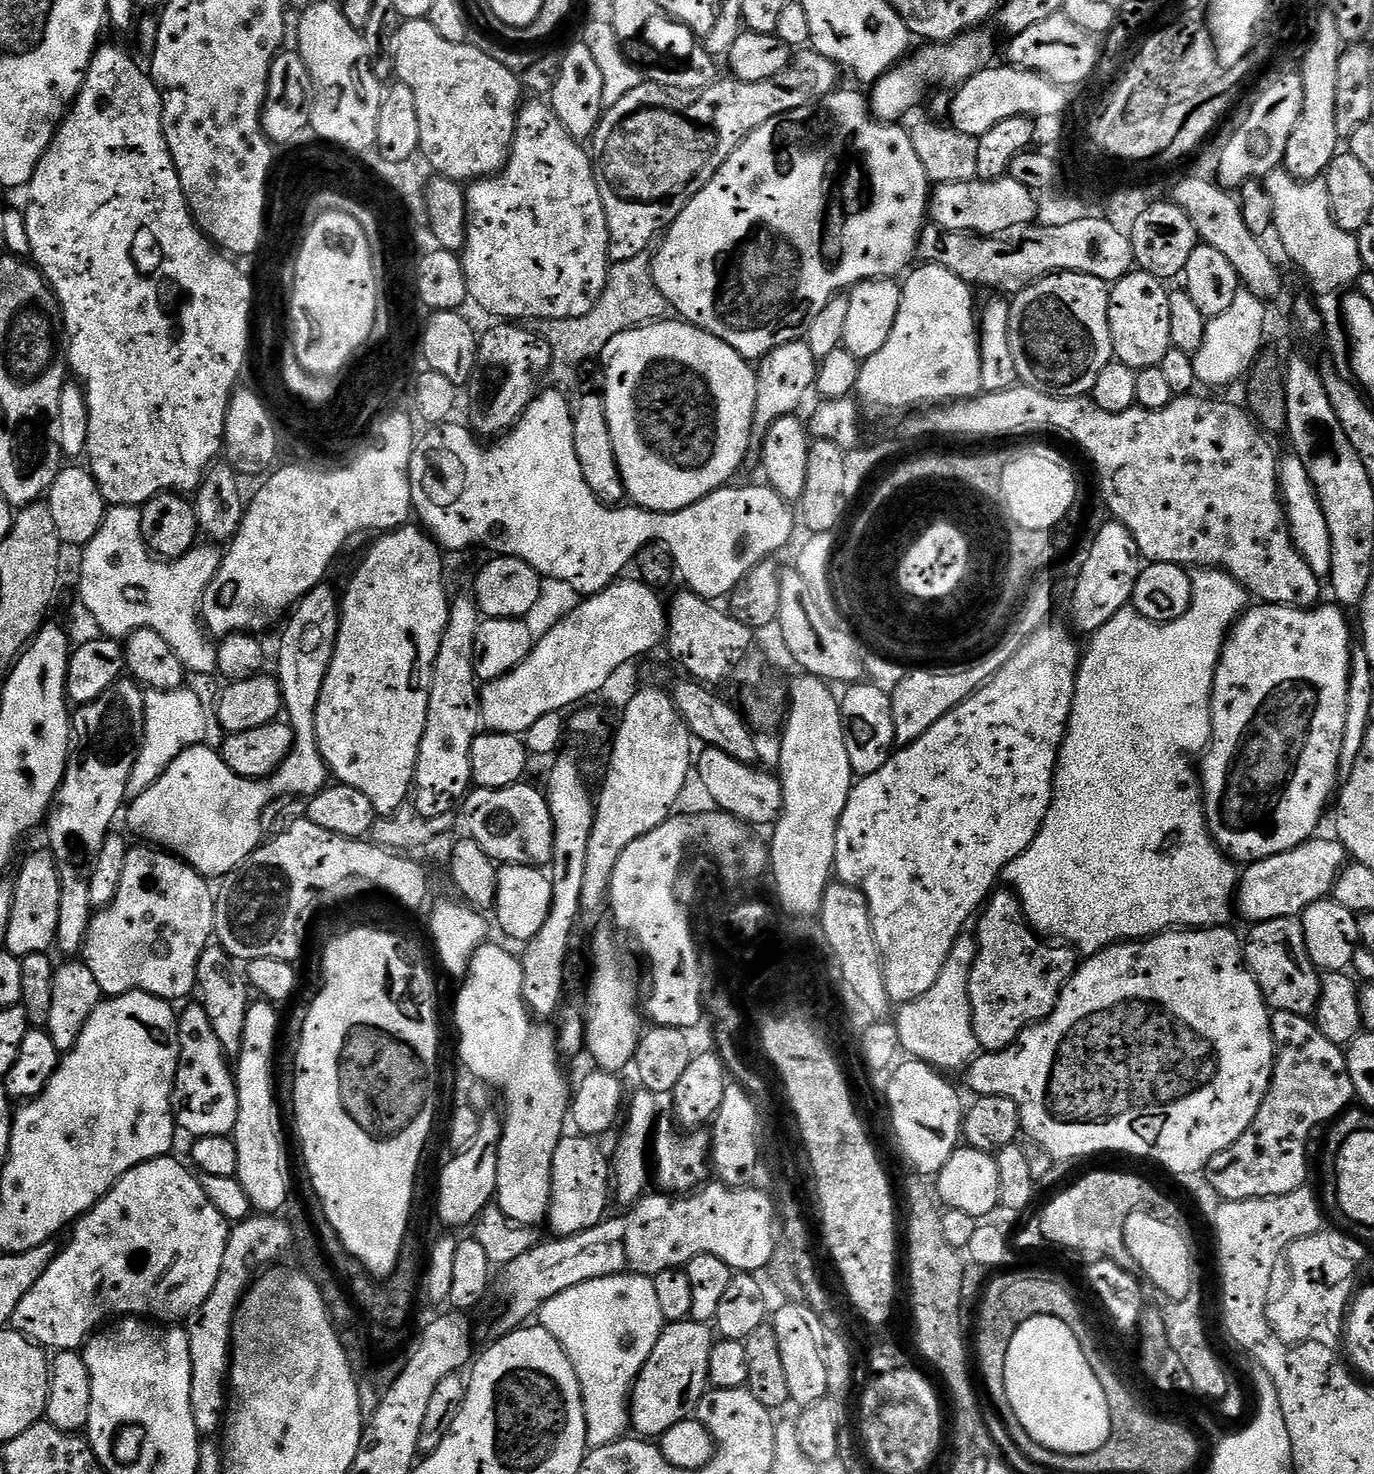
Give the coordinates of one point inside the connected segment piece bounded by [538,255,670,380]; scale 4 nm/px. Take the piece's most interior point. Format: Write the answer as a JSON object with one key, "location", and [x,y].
{"location":[631,299]}

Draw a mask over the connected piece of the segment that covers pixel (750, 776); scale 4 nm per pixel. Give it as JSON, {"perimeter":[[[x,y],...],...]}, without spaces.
{"perimeter":[[[705,747],[704,753],[698,756],[698,776],[700,784],[708,791],[708,796],[713,800],[715,807],[722,812],[729,812],[738,820],[744,821],[749,826],[756,824],[775,825],[780,819],[780,812],[784,809],[784,787],[780,784],[779,775],[768,772],[759,772],[759,767],[743,764],[730,754],[717,748]]]}

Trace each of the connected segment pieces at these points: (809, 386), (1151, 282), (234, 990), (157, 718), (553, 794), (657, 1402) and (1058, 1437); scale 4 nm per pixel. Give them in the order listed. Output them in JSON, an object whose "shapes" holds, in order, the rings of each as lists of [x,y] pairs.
{"shapes":[[[[795,340],[786,346],[778,346],[778,350],[770,350],[758,364],[758,379],[756,389],[756,413],[752,423],[753,437],[767,436],[771,428],[782,418],[793,415],[796,407],[807,398],[808,392],[813,391],[816,383],[816,370],[818,361],[814,350],[803,340]]],[[[1133,270],[1110,288],[1110,334],[1112,350],[1119,363],[1137,370],[1158,368],[1172,348],[1170,298],[1165,281]]],[[[209,943],[206,950],[202,950],[202,958],[198,958],[196,971],[196,991],[198,1003],[206,1010],[206,1018],[210,1018],[210,1026],[214,1026],[214,1034],[218,1042],[222,1042],[224,1055],[235,1058],[242,1050],[242,1034],[246,1031],[246,1014],[249,1000],[247,990],[249,983],[238,969],[237,961],[232,955],[221,948],[219,943]]],[[[185,686],[174,690],[148,690],[144,694],[144,738],[140,742],[140,753],[134,762],[134,770],[130,770],[130,782],[126,782],[126,797],[134,801],[182,754],[182,750],[203,744],[206,738],[206,722],[210,712],[203,708],[201,699]]],[[[567,750],[561,751],[551,761],[552,773],[548,776],[546,795],[550,806],[550,818],[554,822],[554,850],[550,865],[550,879],[552,882],[552,905],[546,922],[542,922],[542,930],[534,934],[523,945],[524,953],[519,953],[518,959],[522,966],[522,990],[524,1004],[533,1017],[552,1016],[556,1011],[561,1011],[560,1003],[564,1000],[564,967],[568,964],[568,951],[572,948],[572,935],[576,932],[576,923],[582,917],[582,882],[586,875],[586,850],[590,847],[590,830],[594,830],[596,817],[596,801],[594,792],[584,785],[584,772],[580,764]]],[[[691,1318],[669,1323],[664,1333],[658,1338],[650,1358],[642,1366],[635,1384],[632,1385],[630,1397],[630,1424],[637,1428],[644,1438],[659,1438],[670,1430],[670,1426],[678,1426],[678,1422],[689,1419],[699,1409],[700,1400],[709,1391],[708,1375],[710,1374],[710,1356],[714,1343],[714,1332],[708,1324]]],[[[1039,1316],[1030,1318],[1030,1322],[1022,1322],[1014,1338],[1010,1338],[1010,1350],[1006,1350],[1006,1398],[1026,1434],[1030,1434],[1034,1442],[1046,1446],[1046,1450],[1059,1455],[1085,1456],[1098,1450],[1112,1436],[1110,1406],[1096,1369],[1086,1362],[1084,1347],[1070,1326],[1053,1316]]]]}

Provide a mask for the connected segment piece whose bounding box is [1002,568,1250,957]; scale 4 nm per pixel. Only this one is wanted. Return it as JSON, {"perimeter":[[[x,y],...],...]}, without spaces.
{"perimeter":[[[1206,568],[1197,571],[1192,576],[1193,584],[1193,600],[1192,605],[1184,616],[1176,621],[1170,621],[1169,624],[1156,624],[1148,621],[1142,614],[1135,611],[1132,606],[1118,610],[1118,614],[1114,614],[1114,618],[1110,618],[1110,622],[1106,622],[1106,626],[1102,626],[1102,630],[1091,633],[1092,640],[1083,649],[1080,657],[1080,668],[1076,671],[1076,689],[1074,690],[1074,702],[1072,703],[1072,713],[1068,719],[1068,732],[1064,736],[1064,741],[1060,747],[1060,757],[1056,763],[1056,777],[1052,783],[1052,801],[1050,802],[1050,810],[1046,814],[1046,818],[1042,822],[1039,834],[1034,838],[1034,842],[1030,842],[1030,846],[1018,858],[1014,858],[1005,867],[1002,873],[1003,883],[1011,886],[1016,895],[1020,898],[1020,905],[1024,907],[1024,916],[1028,919],[1029,924],[1037,933],[1045,934],[1049,932],[1052,936],[1061,936],[1061,941],[1067,942],[1069,945],[1075,946],[1085,957],[1101,952],[1104,948],[1109,948],[1111,944],[1127,942],[1129,940],[1147,940],[1149,936],[1159,936],[1161,932],[1169,930],[1195,930],[1198,928],[1219,928],[1229,923],[1228,919],[1232,916],[1232,908],[1234,912],[1234,897],[1238,892],[1238,868],[1229,857],[1224,855],[1224,851],[1216,844],[1216,839],[1212,836],[1212,831],[1208,829],[1208,819],[1204,813],[1204,794],[1200,783],[1199,775],[1194,774],[1194,760],[1188,756],[1199,757],[1201,753],[1207,749],[1212,742],[1212,683],[1214,682],[1214,674],[1216,667],[1220,665],[1220,652],[1224,648],[1224,641],[1227,640],[1229,632],[1232,630],[1233,624],[1244,615],[1250,604],[1250,593],[1241,586],[1240,581],[1229,572],[1218,568]]]}

